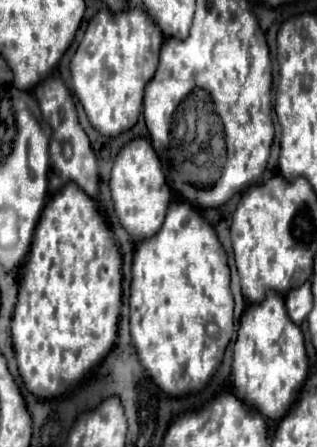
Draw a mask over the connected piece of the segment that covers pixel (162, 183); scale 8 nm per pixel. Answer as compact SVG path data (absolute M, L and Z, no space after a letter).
M134 139L130 145L120 149L112 167L110 189L118 221L122 223L122 227L126 229L126 233L132 237L134 243L144 241L146 237L158 233L172 199L172 191L162 173L160 159L148 139Z

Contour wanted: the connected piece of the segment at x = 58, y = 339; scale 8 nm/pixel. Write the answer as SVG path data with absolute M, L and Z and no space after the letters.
M70 183L64 185L58 193L54 193L50 197L50 201L44 207L44 213L40 217L40 223L36 227L34 233L34 241L30 247L30 253L26 257L26 263L22 267L22 281L20 281L20 291L18 291L18 305L14 309L14 317L12 317L12 341L14 341L14 351L16 351L16 361L18 361L18 371L20 377L26 385L26 389L40 397L40 399L52 399L52 397L60 397L66 395L70 391L70 387L74 387L78 381L82 381L98 363L102 363L102 359L108 355L108 351L114 345L116 339L116 331L118 331L118 317L120 317L120 297L122 297L122 257L120 251L112 239L112 231L108 229L104 217L98 213L96 203L86 197L86 193L82 193L82 189L78 189L78 185Z

